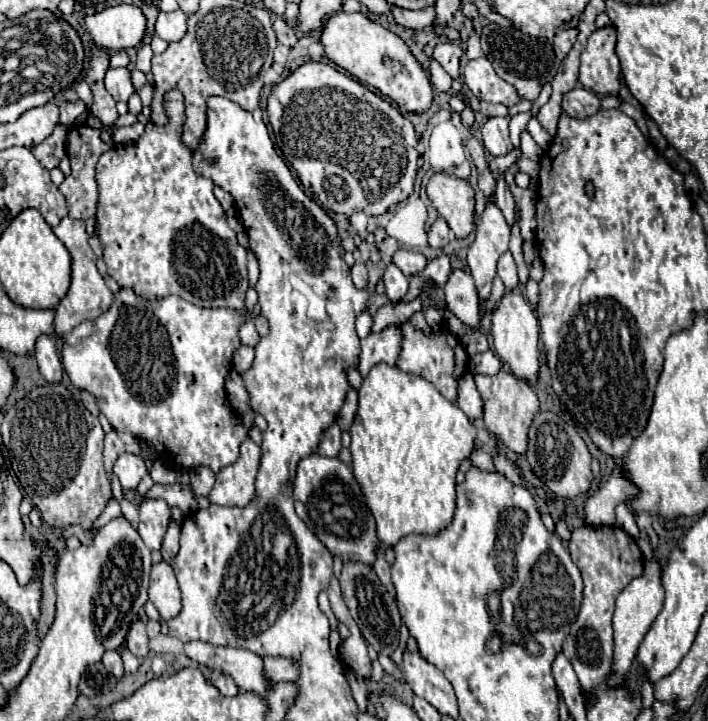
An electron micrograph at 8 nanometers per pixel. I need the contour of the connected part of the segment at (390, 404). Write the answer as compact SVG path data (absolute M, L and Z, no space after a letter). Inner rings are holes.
M378 364L370 370L358 390L358 414L350 428L352 470L376 518L376 536L384 546L394 546L408 534L438 534L452 522L456 512L456 472L462 460L470 458L476 442L486 442L488 432L470 424L466 414L446 400L422 376L406 374L396 366Z

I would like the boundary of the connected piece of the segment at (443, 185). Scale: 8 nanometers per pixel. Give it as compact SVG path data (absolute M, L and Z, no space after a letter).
M434 174L426 190L454 236L468 238L474 232L474 190L470 184L452 174Z

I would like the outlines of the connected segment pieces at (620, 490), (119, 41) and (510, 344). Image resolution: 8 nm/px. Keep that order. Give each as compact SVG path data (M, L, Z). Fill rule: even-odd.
M616 468L608 482L594 492L584 506L584 524L588 526L614 526L616 524L616 514L614 508L636 494L636 488L624 478L622 470Z
M120 4L86 18L86 28L96 46L106 50L128 50L140 46L146 34L146 18L138 6Z
M508 290L504 298L500 300L496 312L492 314L492 330L490 334L494 336L494 352L510 366L512 374L516 378L526 380L528 384L538 382L538 320L536 320L536 310L534 306L518 292L518 290Z

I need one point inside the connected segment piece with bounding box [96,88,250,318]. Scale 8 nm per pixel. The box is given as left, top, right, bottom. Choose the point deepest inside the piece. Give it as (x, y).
(164, 232)

